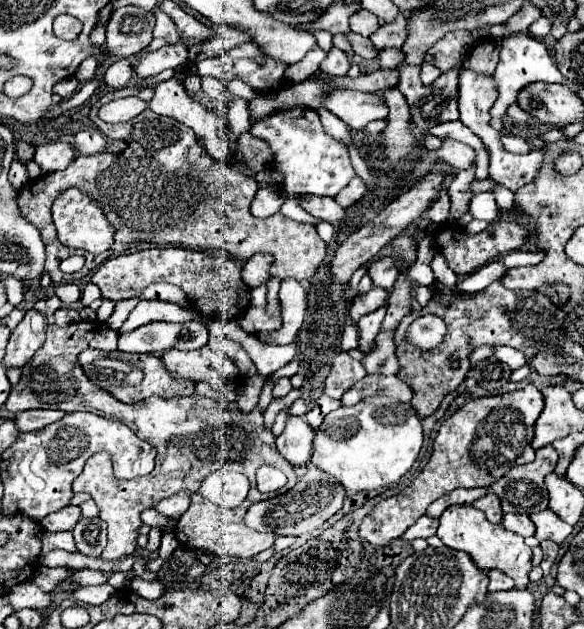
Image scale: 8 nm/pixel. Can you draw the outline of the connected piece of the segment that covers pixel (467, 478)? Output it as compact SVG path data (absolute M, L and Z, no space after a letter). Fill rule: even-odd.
M533 385L505 395L473 399L465 403L457 413L443 421L433 443L433 455L423 467L423 471L415 477L415 481L397 497L387 497L379 501L373 511L363 519L363 523L359 525L361 539L369 541L375 547L389 545L393 539L399 539L441 495L457 487L489 487L491 483L501 479L511 467L533 461L533 425L541 411L543 397L541 391ZM477 433L479 443L473 443Z

